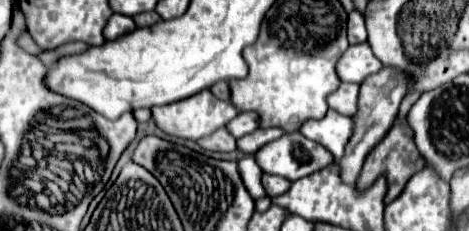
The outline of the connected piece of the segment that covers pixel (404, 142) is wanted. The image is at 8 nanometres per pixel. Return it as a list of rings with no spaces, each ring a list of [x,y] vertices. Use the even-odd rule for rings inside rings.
[[[403,121],[401,125],[399,125],[399,123],[393,125],[393,129],[389,131],[389,135],[385,135],[385,139],[367,155],[365,165],[363,165],[363,169],[361,169],[361,175],[359,175],[359,179],[357,179],[357,187],[369,187],[381,173],[385,173],[385,175],[387,175],[387,183],[389,183],[389,191],[387,191],[385,203],[393,201],[393,199],[403,191],[405,183],[409,181],[409,175],[413,175],[415,171],[423,169],[423,165],[425,165],[425,159],[423,159],[421,153],[417,151],[417,147],[415,147],[415,143],[411,141],[409,133],[411,133],[411,129],[407,127],[405,121]]]

